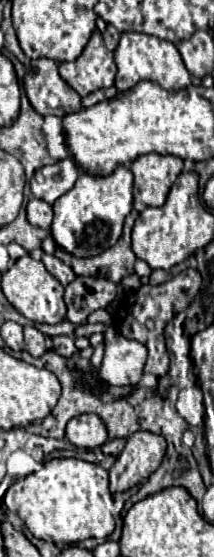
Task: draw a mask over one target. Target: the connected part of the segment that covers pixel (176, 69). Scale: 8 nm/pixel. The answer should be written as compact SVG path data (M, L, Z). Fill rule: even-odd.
M128 32L122 34L120 44L114 52L114 62L118 66L116 72L116 88L118 92L126 92L130 88L134 88L138 82L142 80L150 80L160 84L164 90L170 92L178 92L186 86L190 86L190 74L176 50L176 46L172 42L160 40L156 36L148 36L148 34L138 34L138 32Z

